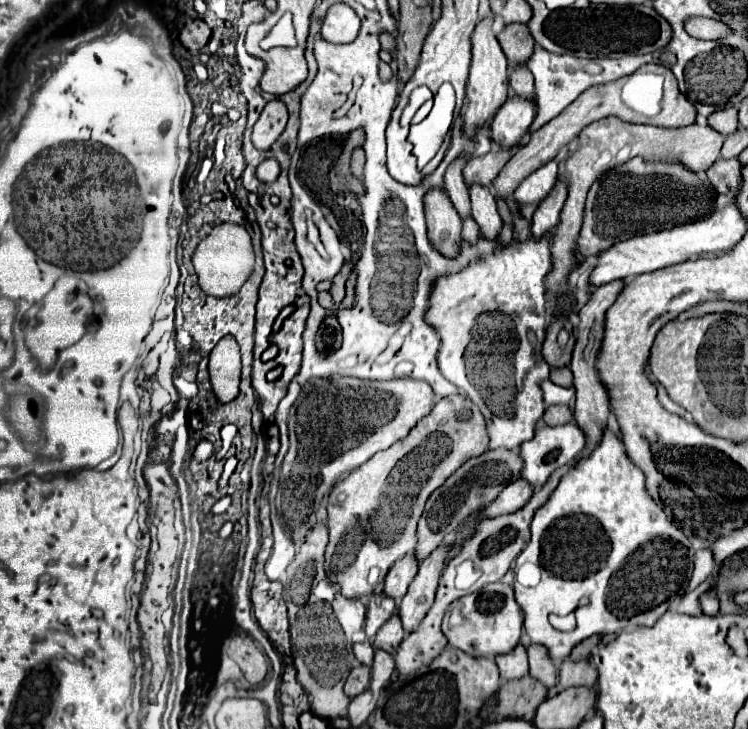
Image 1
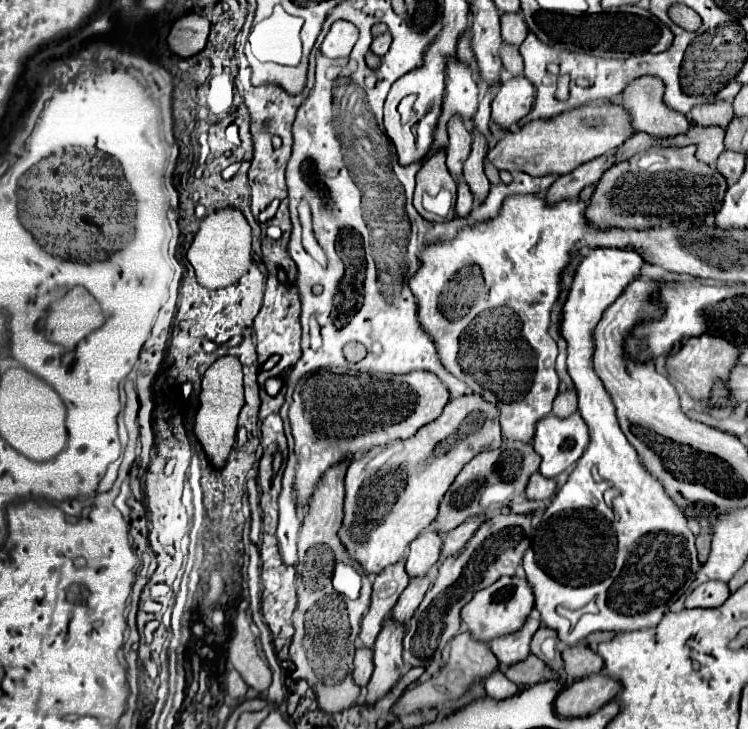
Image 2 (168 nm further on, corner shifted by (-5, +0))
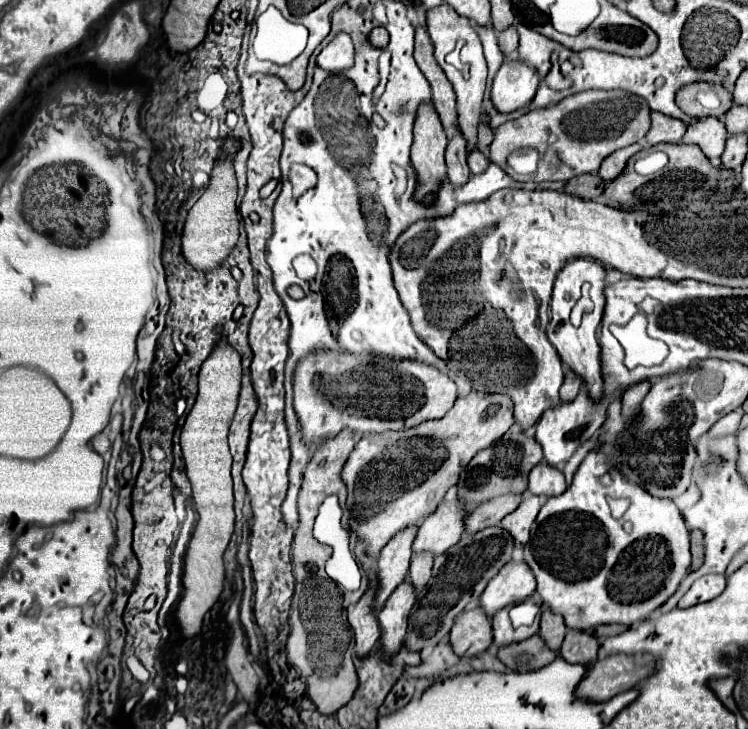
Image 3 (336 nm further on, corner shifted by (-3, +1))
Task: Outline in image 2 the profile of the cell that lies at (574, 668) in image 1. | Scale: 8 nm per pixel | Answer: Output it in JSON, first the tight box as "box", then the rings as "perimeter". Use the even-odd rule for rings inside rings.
{"box":[562,644,604,680],"perimeter":[[[584,644],[566,646],[562,650],[562,658],[566,664],[566,674],[574,680],[598,674],[604,668],[604,660]]]}

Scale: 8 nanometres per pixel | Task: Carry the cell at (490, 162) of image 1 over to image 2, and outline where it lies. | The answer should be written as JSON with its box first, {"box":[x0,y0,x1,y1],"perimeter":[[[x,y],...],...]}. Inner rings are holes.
{"box":[488,102,636,176],"perimeter":[[[600,102],[600,104],[582,104],[568,112],[562,112],[552,118],[532,120],[516,130],[508,130],[490,150],[488,160],[498,170],[516,170],[512,158],[536,158],[534,176],[546,174],[570,174],[584,162],[590,162],[602,154],[618,150],[636,130],[632,128],[630,112],[614,102]]]}

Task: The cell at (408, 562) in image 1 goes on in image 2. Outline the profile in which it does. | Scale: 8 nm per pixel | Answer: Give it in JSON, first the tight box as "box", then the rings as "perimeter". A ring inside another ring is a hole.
{"box":[406,530,442,578],"perimeter":[[[436,530],[422,532],[412,544],[406,558],[406,572],[410,578],[426,576],[430,568],[438,562],[442,550],[442,536],[436,534]]]}

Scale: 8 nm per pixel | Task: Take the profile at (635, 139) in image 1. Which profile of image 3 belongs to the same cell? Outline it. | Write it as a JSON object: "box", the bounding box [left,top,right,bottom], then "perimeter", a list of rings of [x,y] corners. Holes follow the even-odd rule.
{"box":[682,117,726,159],"perimeter":[[[718,117],[696,119],[688,125],[682,143],[696,143],[708,159],[718,159],[726,145],[726,127]]]}

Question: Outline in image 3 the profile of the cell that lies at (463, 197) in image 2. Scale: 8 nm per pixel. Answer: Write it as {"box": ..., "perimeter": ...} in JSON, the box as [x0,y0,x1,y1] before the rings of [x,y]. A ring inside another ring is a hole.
{"box":[446,129,470,187],"perimeter":[[[456,129],[456,133],[452,133],[452,137],[448,141],[446,167],[448,167],[448,181],[454,187],[462,187],[468,181],[470,169],[466,165],[466,141],[464,141],[460,129]]]}

